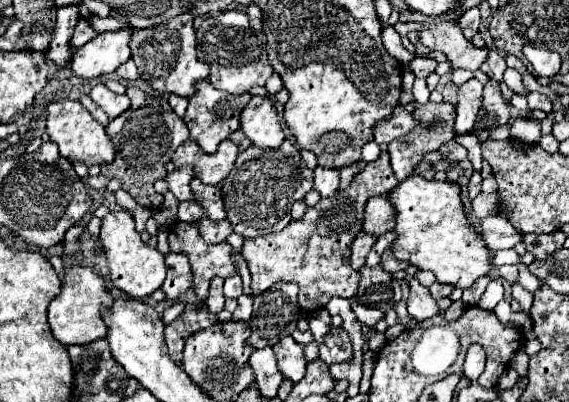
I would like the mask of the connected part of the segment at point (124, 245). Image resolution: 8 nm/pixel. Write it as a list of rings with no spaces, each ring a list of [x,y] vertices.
[[[127,210],[109,212],[103,218],[99,240],[103,244],[107,266],[109,266],[109,276],[111,276],[111,282],[115,288],[127,292],[127,296],[131,296],[135,300],[145,300],[157,288],[161,288],[161,284],[165,280],[165,256],[161,252],[157,252],[155,248],[149,248],[141,240],[141,234],[135,230],[135,222]]]

